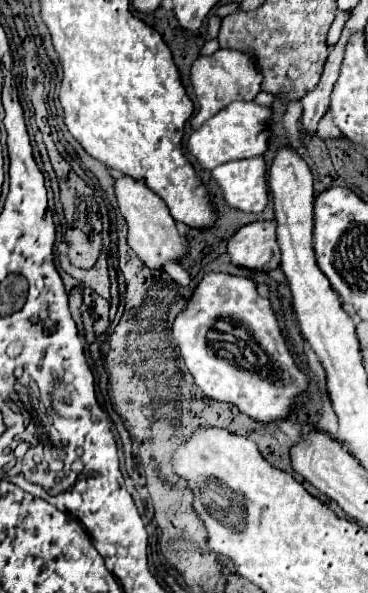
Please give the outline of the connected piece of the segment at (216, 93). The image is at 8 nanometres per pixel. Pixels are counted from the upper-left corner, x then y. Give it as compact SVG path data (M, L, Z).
M219 48L213 56L199 56L191 66L191 86L199 104L199 112L191 118L191 128L197 130L203 122L215 116L219 110L235 100L253 100L259 92L263 76L259 74L253 58L243 52Z

